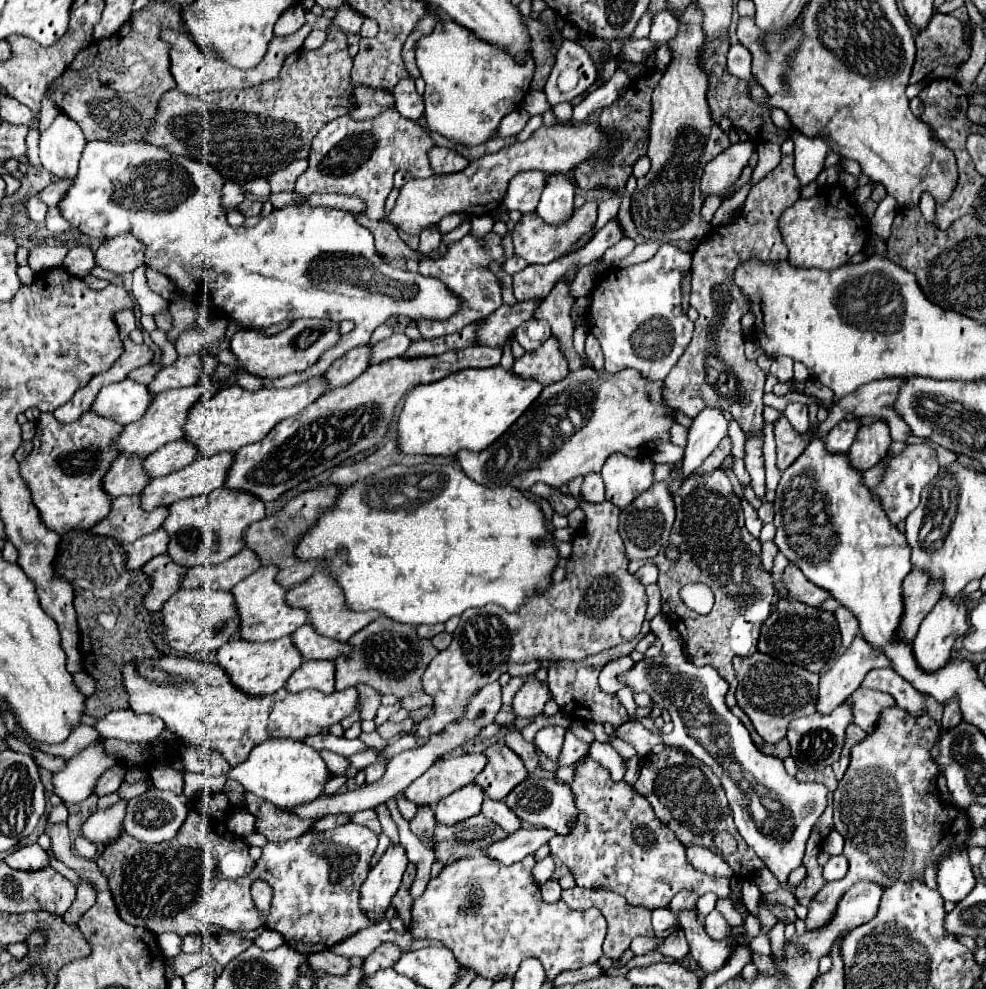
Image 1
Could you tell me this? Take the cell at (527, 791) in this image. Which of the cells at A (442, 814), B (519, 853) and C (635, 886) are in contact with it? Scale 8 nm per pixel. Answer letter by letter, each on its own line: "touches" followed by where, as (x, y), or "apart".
A: apart
B: touches (544, 827)
C: touches (573, 800)

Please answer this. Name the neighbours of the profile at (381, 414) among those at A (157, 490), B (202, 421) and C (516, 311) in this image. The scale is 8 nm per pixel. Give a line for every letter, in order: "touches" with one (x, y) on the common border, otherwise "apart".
A: touches (229, 469)
B: touches (281, 421)
C: touches (489, 346)

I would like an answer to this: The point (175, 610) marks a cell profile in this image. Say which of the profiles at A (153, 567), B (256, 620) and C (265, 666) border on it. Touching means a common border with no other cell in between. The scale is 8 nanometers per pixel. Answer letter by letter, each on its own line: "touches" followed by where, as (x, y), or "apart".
A: touches (168, 598)
B: touches (238, 612)
C: touches (226, 644)

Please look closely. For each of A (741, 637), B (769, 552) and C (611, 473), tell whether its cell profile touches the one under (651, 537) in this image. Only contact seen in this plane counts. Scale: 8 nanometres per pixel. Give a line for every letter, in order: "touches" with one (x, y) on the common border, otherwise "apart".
A: touches (674, 520)
B: apart
C: touches (638, 496)

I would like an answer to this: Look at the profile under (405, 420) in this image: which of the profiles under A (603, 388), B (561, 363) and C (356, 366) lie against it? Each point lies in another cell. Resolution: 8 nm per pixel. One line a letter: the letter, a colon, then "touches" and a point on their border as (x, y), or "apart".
A: touches (505, 431)
B: touches (528, 377)
C: apart

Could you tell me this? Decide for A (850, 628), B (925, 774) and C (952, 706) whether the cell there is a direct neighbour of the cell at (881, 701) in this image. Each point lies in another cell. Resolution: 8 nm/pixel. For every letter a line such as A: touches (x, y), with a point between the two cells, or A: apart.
A: apart
B: touches (880, 718)
C: apart

